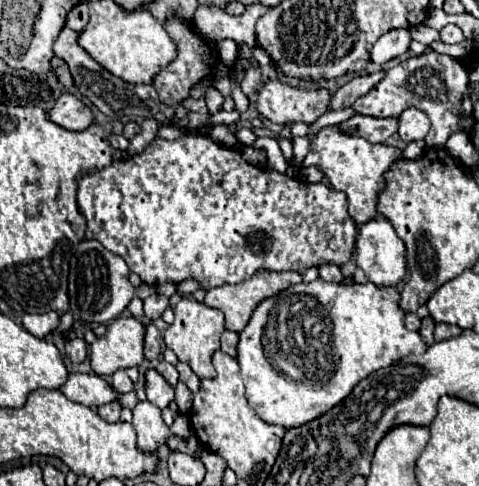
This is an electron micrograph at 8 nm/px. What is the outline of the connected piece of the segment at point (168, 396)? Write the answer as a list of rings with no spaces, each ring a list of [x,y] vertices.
[[[150,368],[146,372],[146,396],[158,408],[168,408],[168,404],[174,400],[174,388],[164,382],[164,378],[160,378],[156,370]]]

